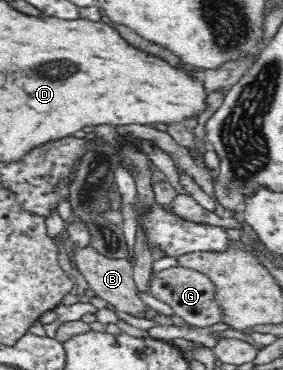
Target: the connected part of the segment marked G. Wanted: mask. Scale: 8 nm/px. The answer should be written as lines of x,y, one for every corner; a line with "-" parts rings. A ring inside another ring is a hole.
182,265
153,273
149,293
156,300
166,303
175,315
194,326
212,326
222,322
225,311
219,306
216,285
204,273
184,268

